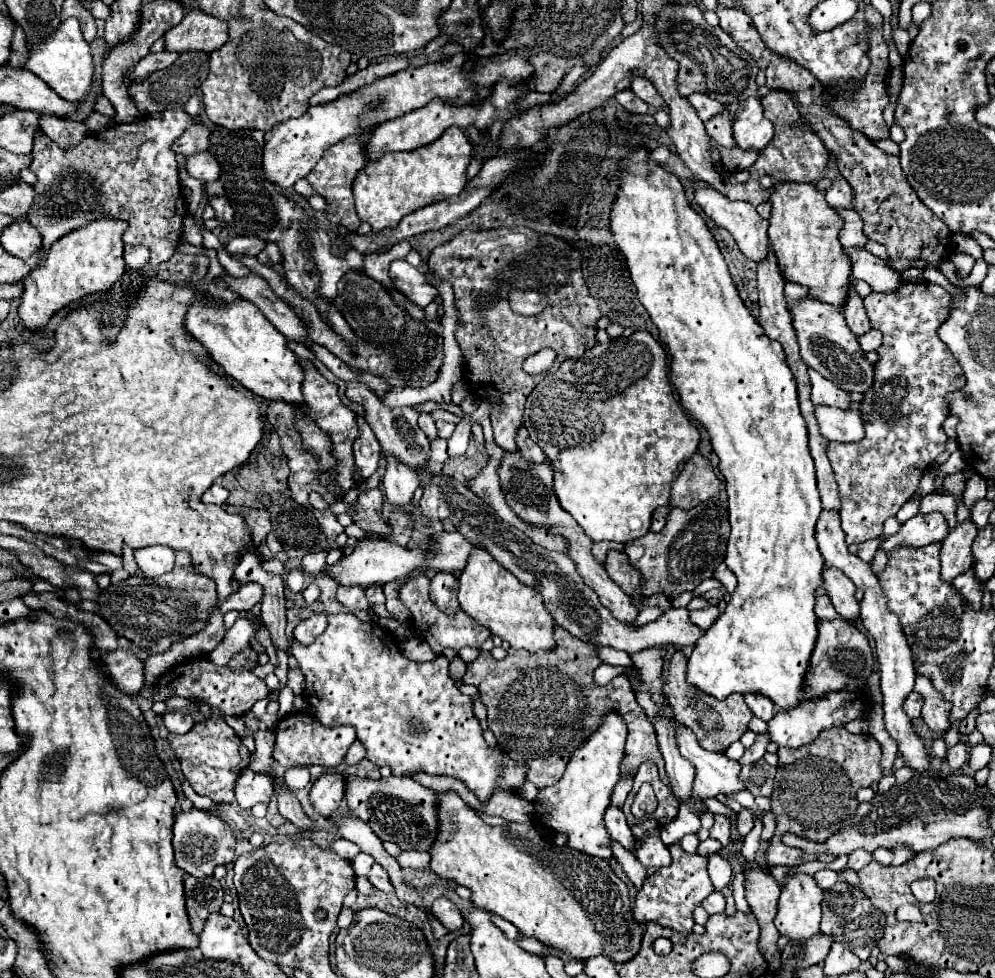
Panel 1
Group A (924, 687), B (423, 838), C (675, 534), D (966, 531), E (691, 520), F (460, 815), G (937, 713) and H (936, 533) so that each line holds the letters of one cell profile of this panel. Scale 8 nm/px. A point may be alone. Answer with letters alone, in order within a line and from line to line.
A G
B
C E
D
F
H

